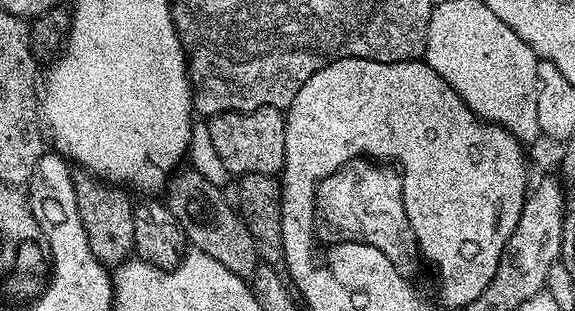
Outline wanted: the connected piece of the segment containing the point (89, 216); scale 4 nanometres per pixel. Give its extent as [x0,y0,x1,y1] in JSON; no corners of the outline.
[73,169,136,269]

